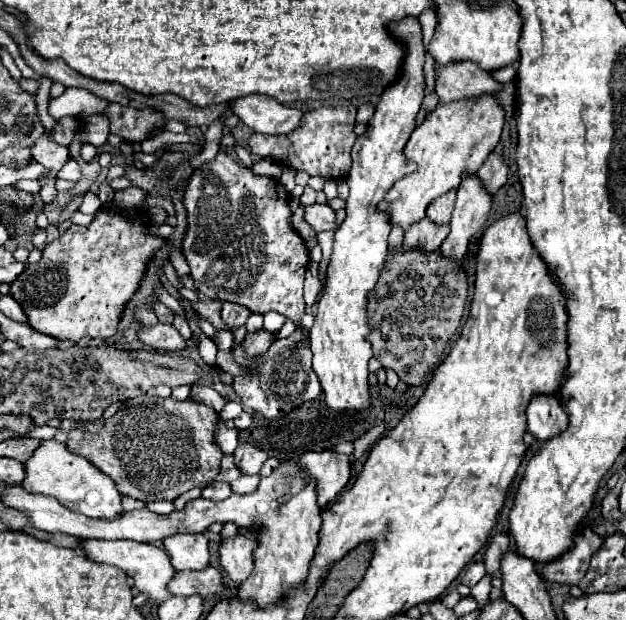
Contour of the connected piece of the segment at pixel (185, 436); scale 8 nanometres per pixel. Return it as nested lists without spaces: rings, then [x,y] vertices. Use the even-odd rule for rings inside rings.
[[[143,394],[139,398],[131,398],[125,402],[125,408],[113,414],[99,434],[87,434],[83,430],[71,430],[67,438],[67,446],[71,452],[85,456],[93,462],[101,472],[111,476],[117,484],[117,490],[125,496],[133,496],[143,502],[151,500],[175,500],[183,492],[213,480],[219,474],[221,450],[213,442],[213,432],[217,424],[217,412],[205,404],[195,402],[193,398],[175,400],[175,398],[159,398]]]

